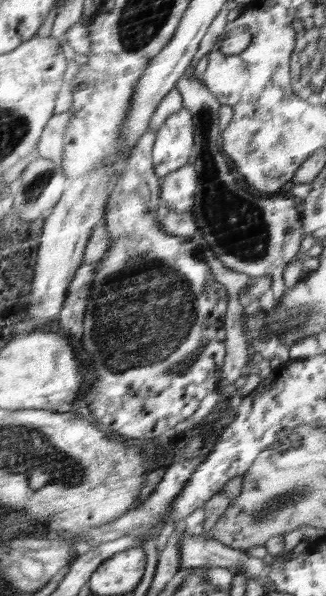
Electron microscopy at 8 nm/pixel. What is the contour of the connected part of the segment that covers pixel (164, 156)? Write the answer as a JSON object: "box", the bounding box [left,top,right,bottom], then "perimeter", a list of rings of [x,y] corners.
{"box":[153,107,194,178],"perimeter":[[[185,107],[171,114],[159,127],[153,148],[153,161],[154,171],[161,178],[187,164],[193,146],[194,128],[193,116]]]}

